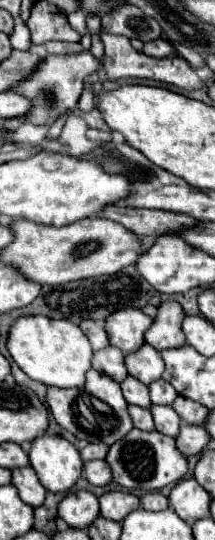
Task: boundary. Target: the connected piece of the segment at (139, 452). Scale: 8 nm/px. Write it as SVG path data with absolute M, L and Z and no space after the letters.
M132 428L122 440L110 446L106 462L112 468L114 482L118 482L128 490L140 488L144 492L152 492L152 490L160 490L164 486L176 484L188 470L188 462L178 452L174 438L160 434L158 430L144 432L138 428Z

